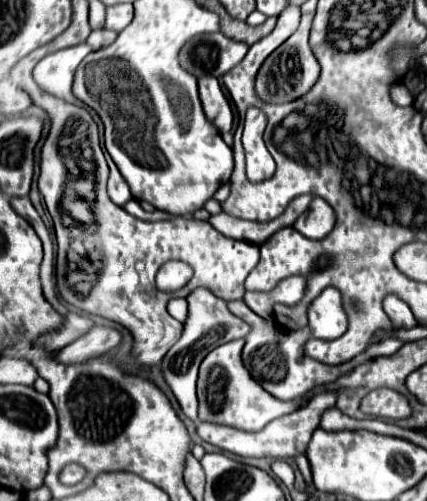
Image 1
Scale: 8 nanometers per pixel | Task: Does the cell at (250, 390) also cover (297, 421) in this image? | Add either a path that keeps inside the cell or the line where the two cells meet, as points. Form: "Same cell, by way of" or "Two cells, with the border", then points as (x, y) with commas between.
Two cells, with the border (199, 421), (221, 424), (227, 427), (238, 428), (238, 430), (245, 430), (246, 432), (259, 432), (272, 420), (303, 408), (307, 404), (308, 398)

